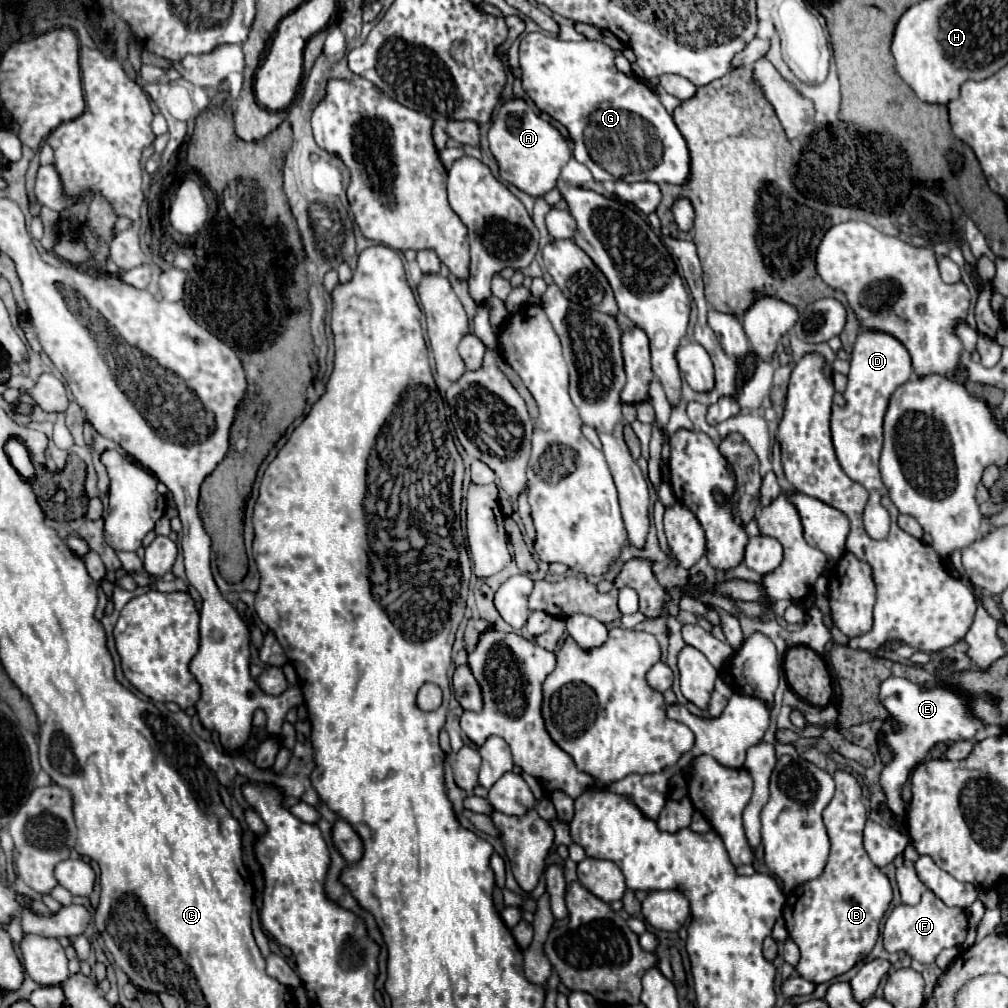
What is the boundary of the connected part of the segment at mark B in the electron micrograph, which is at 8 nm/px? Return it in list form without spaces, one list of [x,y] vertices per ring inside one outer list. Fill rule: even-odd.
[[[838,770],[834,780],[836,794],[824,810],[824,824],[832,842],[828,864],[820,878],[790,892],[782,912],[788,934],[800,948],[800,962],[796,964],[796,970],[802,978],[814,984],[830,982],[872,952],[880,934],[880,920],[892,900],[892,886],[888,878],[870,864],[870,858],[862,848],[862,828],[866,824],[862,788],[846,770]]]

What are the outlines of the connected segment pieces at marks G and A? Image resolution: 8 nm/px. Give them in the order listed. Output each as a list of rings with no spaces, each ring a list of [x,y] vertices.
[[[530,32],[520,42],[520,70],[526,94],[542,112],[568,128],[574,140],[574,158],[588,166],[594,180],[686,182],[690,174],[686,140],[660,104],[658,94],[644,82],[632,80],[616,70],[612,48],[592,40],[564,42],[540,32]]]
[[[512,98],[498,106],[488,130],[488,142],[490,152],[498,160],[502,180],[516,184],[522,192],[534,198],[544,196],[556,186],[562,168],[572,158],[572,150],[568,148],[566,138],[550,122],[542,120],[538,112],[522,98]]]

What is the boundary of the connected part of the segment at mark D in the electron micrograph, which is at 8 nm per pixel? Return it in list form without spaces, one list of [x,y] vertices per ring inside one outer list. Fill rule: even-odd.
[[[860,332],[852,356],[850,356],[850,372],[848,372],[848,386],[844,390],[844,406],[832,406],[832,444],[838,456],[842,470],[858,484],[862,484],[870,500],[864,509],[863,524],[870,538],[886,538],[890,530],[889,513],[880,504],[882,494],[886,488],[880,478],[878,458],[882,452],[882,420],[888,408],[888,400],[898,386],[912,378],[912,364],[910,354],[898,340],[886,336],[884,332]]]

